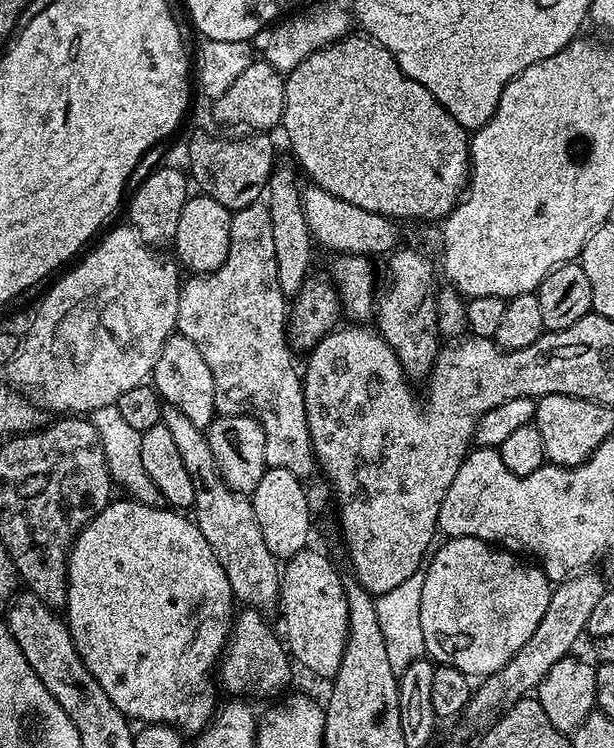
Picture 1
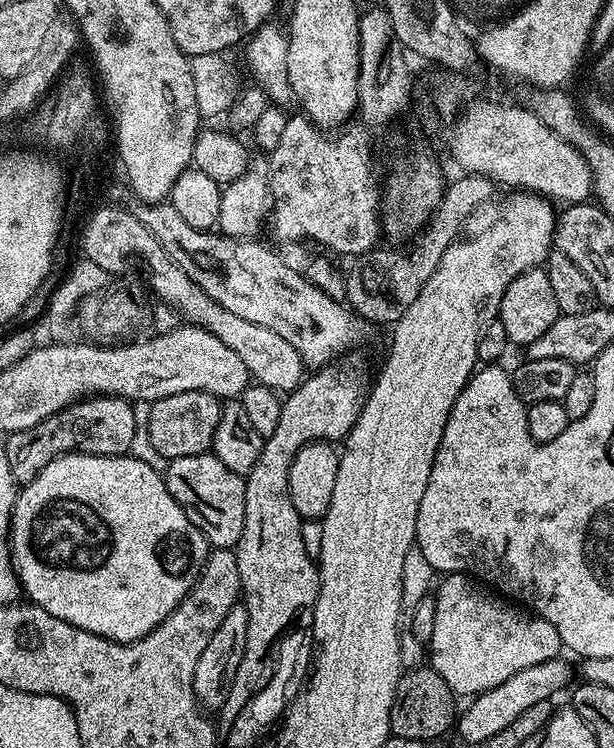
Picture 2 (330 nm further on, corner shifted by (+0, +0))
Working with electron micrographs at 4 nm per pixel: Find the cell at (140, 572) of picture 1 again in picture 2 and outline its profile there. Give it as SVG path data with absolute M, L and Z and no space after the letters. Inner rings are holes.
M69 452L63 456L52 456L45 463L44 469L17 491L16 501L12 507L12 530L10 533L12 545L12 568L20 579L23 595L37 608L46 610L46 614L54 614L54 618L62 618L62 622L70 622L70 626L78 626L90 634L98 634L107 640L119 644L129 644L141 640L150 630L154 630L176 607L182 598L194 586L194 582L204 569L204 561L208 558L210 545L208 539L201 534L198 526L186 518L182 506L170 494L164 477L155 472L144 460L139 460L136 454L123 456L90 456L87 452Z

